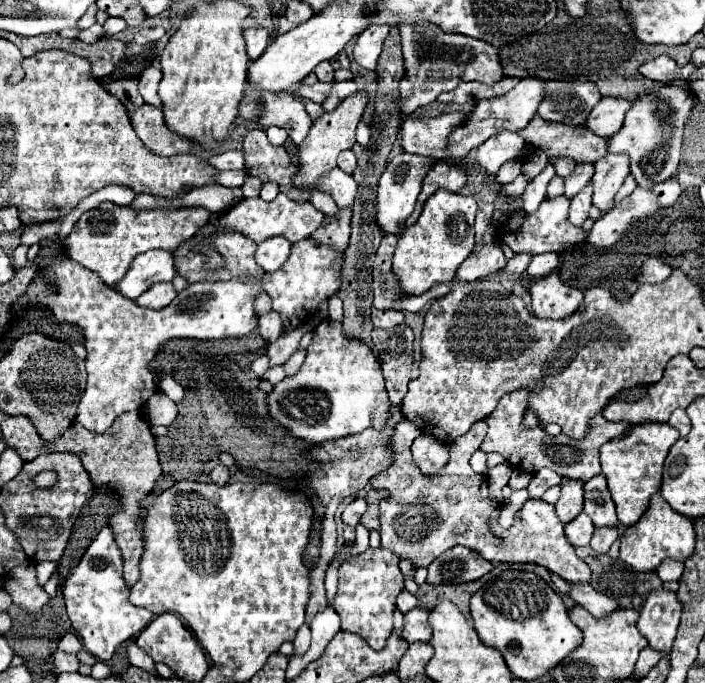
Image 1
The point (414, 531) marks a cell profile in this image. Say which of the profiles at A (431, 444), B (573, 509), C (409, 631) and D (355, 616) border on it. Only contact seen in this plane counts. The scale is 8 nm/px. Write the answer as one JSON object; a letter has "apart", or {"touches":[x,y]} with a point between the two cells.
{"A":{"touches":[416,463]},"B":{"touches":[558,515]},"C":"apart","D":{"touches":[390,550]}}

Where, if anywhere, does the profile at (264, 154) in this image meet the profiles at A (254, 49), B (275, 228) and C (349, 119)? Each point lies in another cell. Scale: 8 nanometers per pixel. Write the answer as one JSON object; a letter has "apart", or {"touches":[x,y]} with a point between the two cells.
{"A":"apart","B":{"touches":[292,199]},"C":{"touches":[295,184]}}

